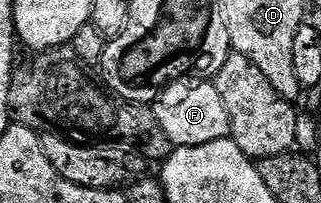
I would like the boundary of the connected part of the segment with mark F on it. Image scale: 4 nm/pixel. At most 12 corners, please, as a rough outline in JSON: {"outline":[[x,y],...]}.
{"outline":[[191,75],[152,108],[175,147],[230,137],[213,80]]}

